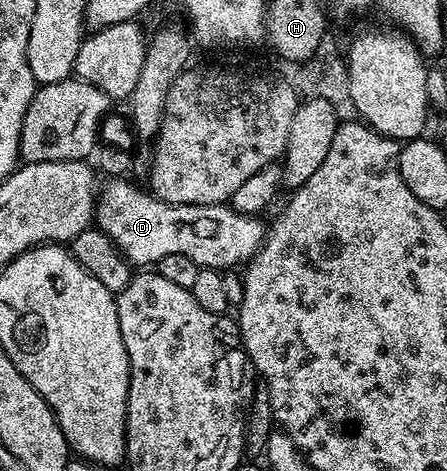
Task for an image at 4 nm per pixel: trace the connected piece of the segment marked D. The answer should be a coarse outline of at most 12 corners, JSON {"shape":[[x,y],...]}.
{"shape":[[123,177],[94,226],[136,268],[181,253],[235,269],[265,223],[230,205],[177,205]]}

